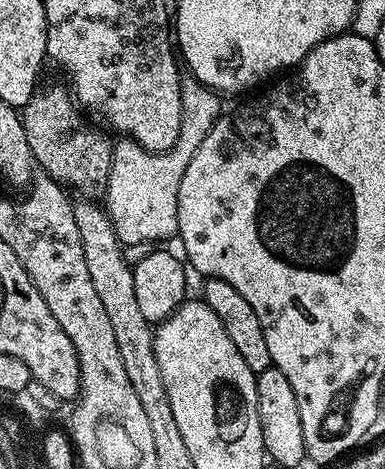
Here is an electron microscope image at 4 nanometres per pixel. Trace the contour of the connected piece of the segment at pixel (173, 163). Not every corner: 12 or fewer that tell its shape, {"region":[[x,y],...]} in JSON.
{"region":[[194,78],[168,152],[112,147],[105,211],[120,244],[178,233],[185,166],[221,115]]}

